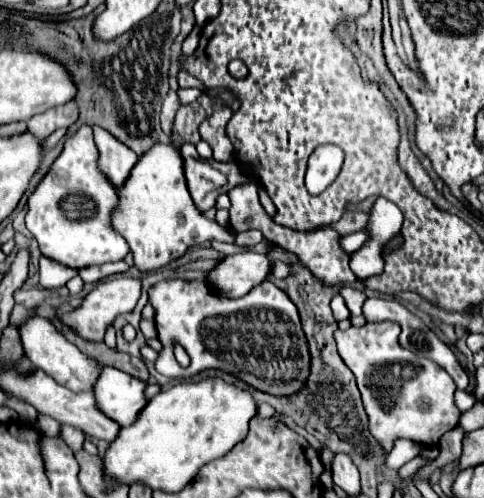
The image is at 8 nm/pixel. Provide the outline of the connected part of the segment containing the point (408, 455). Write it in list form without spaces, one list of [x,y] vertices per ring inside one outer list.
[[[396,440],[394,448],[390,450],[390,454],[386,456],[386,464],[392,470],[398,470],[402,464],[406,464],[408,460],[412,460],[418,454],[420,446],[412,440]]]

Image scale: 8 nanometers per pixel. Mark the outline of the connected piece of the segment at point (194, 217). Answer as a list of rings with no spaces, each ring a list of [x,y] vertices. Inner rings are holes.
[[[156,144],[138,160],[120,190],[120,204],[116,214],[112,214],[112,224],[122,236],[126,236],[126,242],[134,254],[134,266],[140,272],[152,272],[166,266],[168,262],[180,258],[194,242],[234,242],[232,228],[218,226],[196,210],[186,188],[182,156],[172,144]]]

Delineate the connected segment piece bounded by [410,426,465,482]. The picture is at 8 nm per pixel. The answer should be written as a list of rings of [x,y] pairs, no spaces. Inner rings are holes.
[[[460,426],[444,434],[440,438],[439,456],[431,460],[423,468],[420,468],[416,474],[412,474],[410,476],[410,482],[414,482],[416,478],[429,478],[437,468],[442,468],[449,463],[459,460],[462,454],[462,440],[464,435],[465,432]]]

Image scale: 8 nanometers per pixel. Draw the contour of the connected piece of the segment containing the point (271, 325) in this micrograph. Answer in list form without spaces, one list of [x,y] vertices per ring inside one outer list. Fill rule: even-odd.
[[[166,280],[150,288],[150,304],[156,310],[154,322],[158,340],[164,346],[156,360],[160,374],[168,378],[192,378],[202,370],[216,368],[272,396],[292,396],[304,388],[310,370],[310,352],[300,314],[286,292],[270,280],[264,280],[236,300],[212,294],[204,282]],[[174,344],[180,344],[188,352],[188,368],[176,362]]]

